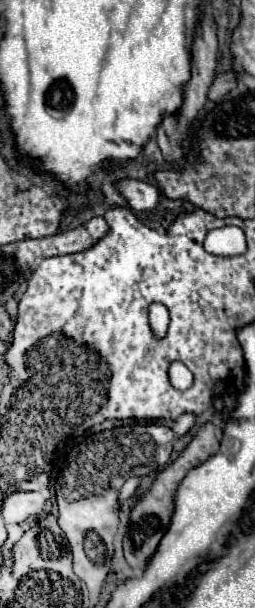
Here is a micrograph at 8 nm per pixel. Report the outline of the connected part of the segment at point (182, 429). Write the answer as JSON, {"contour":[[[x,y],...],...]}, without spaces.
{"contour":[[[184,413],[180,415],[176,420],[167,423],[173,432],[178,437],[183,436],[194,426],[194,415],[192,413]]]}

